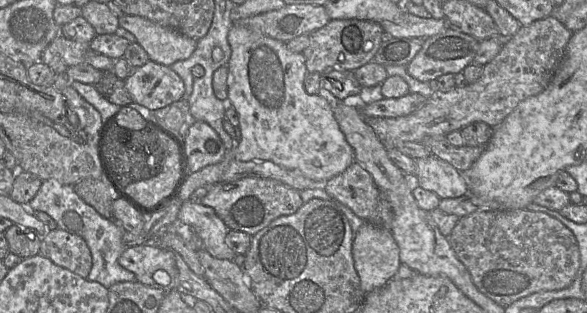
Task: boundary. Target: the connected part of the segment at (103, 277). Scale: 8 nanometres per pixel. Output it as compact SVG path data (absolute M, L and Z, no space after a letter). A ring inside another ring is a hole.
M45 180L35 195L27 204L33 213L44 212L57 224L60 230L79 235L87 243L92 255L92 267L87 277L88 281L98 282L106 289L120 282L134 282L134 273L126 270L119 264L119 257L127 248L123 241L123 230L115 220L106 219L93 207L86 204L74 191L73 186L64 185L56 180Z

